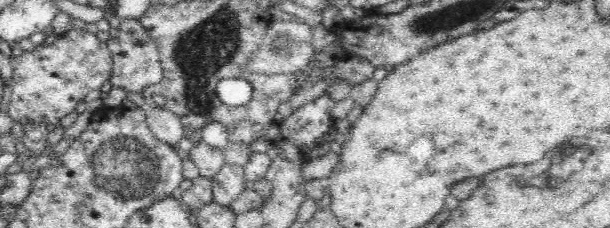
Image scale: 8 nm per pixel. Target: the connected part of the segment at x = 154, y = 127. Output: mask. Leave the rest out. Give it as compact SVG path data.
M146 108L146 122L155 138L178 150L185 130L176 114L163 108Z

